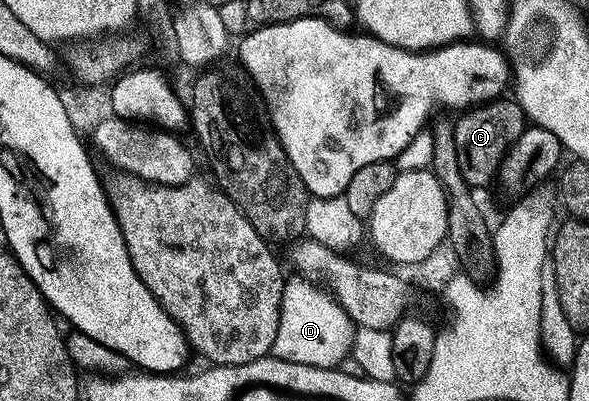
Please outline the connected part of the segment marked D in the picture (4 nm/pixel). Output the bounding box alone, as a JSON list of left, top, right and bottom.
[271,278,354,369]

